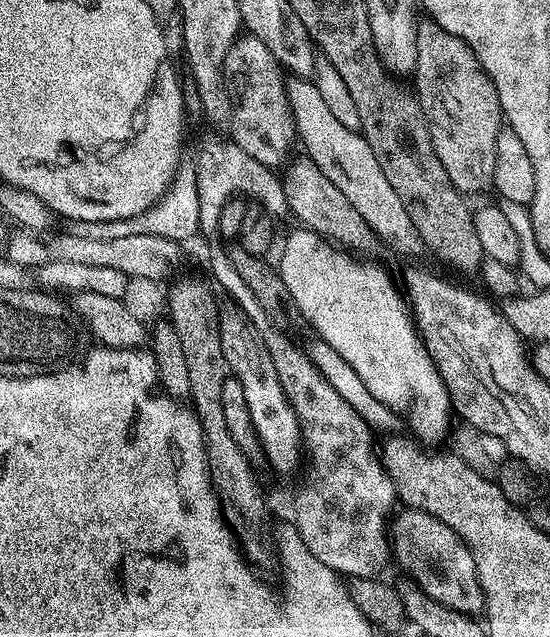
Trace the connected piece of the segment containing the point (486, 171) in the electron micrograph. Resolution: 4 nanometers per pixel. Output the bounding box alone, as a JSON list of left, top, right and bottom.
[414,18,506,194]

